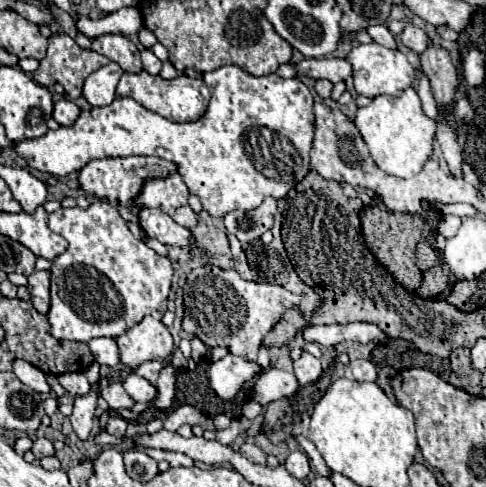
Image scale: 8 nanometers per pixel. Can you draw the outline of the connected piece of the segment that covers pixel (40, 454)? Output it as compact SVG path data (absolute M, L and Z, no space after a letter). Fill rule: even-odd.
M36 438L34 446L32 446L32 452L38 460L42 460L44 456L54 456L54 446L48 438Z

